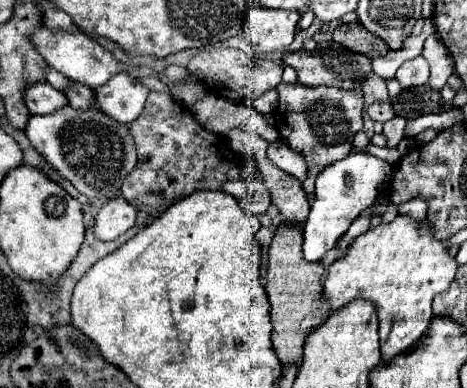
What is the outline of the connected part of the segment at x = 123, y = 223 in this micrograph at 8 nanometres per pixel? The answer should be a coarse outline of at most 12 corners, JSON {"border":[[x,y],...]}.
{"border":[[121,197],[99,209],[93,233],[117,239],[135,225],[137,211]]}

